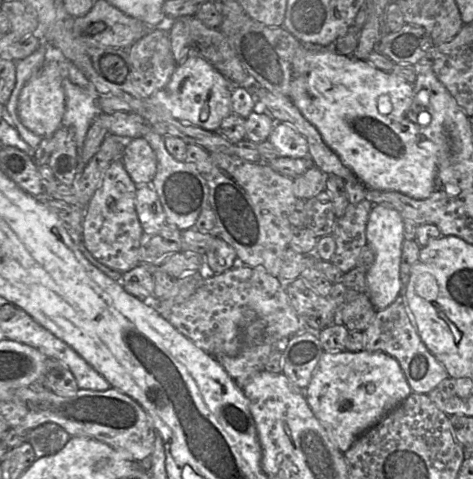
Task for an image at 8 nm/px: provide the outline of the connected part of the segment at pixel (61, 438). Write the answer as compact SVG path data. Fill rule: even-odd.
M44 423L28 434L37 459L59 452L71 438L70 434L56 423Z

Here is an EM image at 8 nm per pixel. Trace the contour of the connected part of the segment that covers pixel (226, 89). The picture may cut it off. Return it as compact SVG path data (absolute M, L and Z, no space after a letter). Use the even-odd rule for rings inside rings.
M189 55L177 64L165 87L149 99L178 121L216 132L222 120L232 114L231 91L231 82L210 63L198 55Z

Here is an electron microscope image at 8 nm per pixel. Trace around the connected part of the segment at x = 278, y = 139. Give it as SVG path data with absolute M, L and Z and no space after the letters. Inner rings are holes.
M275 122L267 140L274 146L279 157L308 157L307 140L288 124Z

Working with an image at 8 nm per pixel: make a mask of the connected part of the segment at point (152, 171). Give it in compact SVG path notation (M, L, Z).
M144 138L126 140L121 161L136 186L151 185L156 174L157 159L155 152Z

